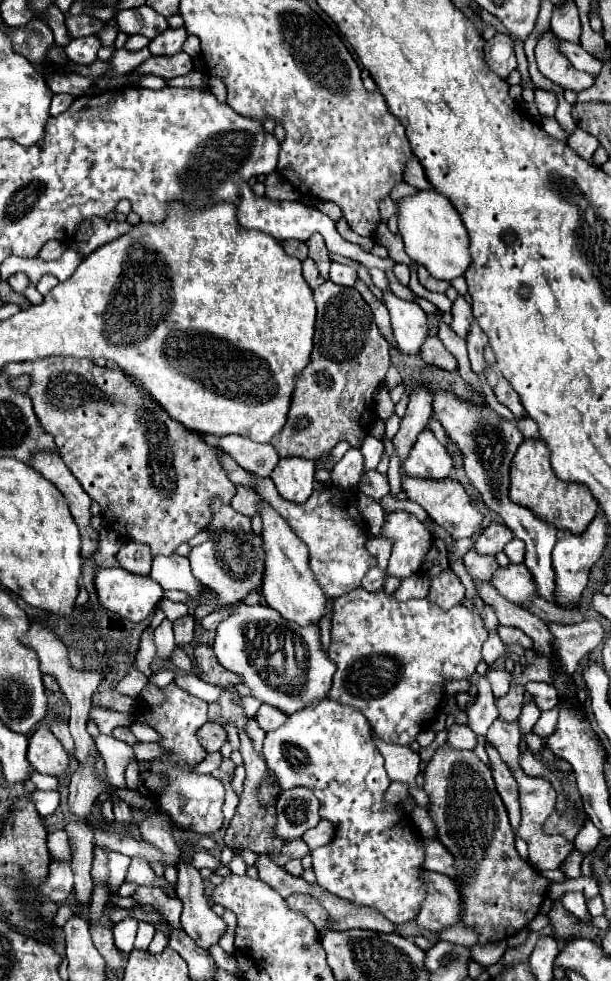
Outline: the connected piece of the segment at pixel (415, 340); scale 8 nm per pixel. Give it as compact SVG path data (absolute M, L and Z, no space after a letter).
M383 291L383 303L391 315L395 343L405 353L419 353L427 337L425 311L411 301L399 299L393 291Z

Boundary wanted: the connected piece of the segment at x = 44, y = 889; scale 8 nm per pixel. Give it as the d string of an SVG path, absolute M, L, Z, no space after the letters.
M53 859L49 865L49 875L47 881L39 885L39 893L53 901L53 903L63 903L67 895L73 889L73 871L69 861L57 861Z

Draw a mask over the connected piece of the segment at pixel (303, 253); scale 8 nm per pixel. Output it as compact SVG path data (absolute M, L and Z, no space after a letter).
M289 239L289 241L283 241L281 245L283 245L283 249L285 249L287 255L297 257L299 261L305 261L305 259L307 259L307 245L305 245L303 241L293 241L293 239Z

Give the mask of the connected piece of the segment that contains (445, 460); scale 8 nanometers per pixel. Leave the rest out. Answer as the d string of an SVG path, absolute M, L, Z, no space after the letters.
M425 429L417 437L413 449L409 451L401 467L411 477L429 477L429 479L453 477L451 455L445 451L445 447L435 439L433 431L429 429Z

